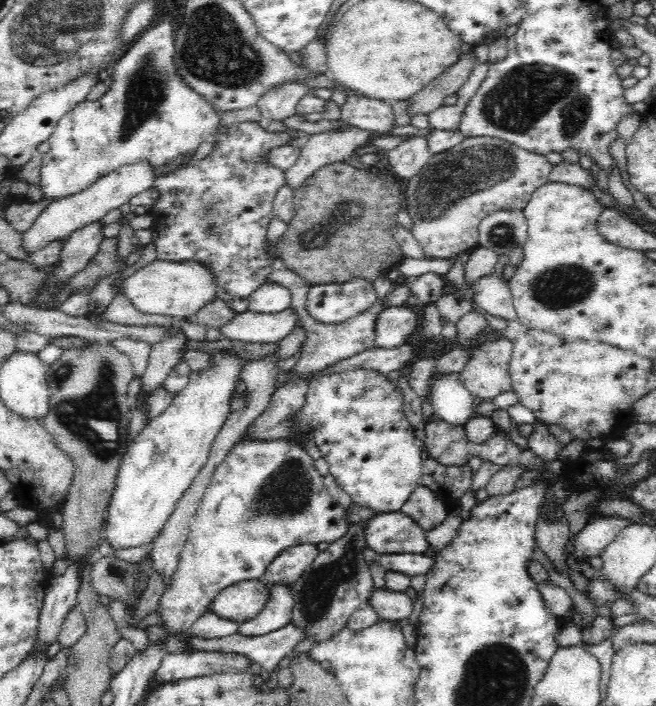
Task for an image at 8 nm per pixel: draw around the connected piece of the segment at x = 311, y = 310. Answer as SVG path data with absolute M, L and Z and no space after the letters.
M354 278L345 283L311 285L305 289L308 315L324 324L340 324L364 314L378 301L371 282Z

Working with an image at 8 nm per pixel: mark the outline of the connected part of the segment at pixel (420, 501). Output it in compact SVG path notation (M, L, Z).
M418 484L401 508L426 531L438 526L447 517L448 505L423 484Z

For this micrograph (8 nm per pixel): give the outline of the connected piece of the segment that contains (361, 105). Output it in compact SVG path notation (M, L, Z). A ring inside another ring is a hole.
M362 95L347 97L341 109L341 119L352 127L376 134L392 134L398 127L394 123L394 113L389 102L369 99Z

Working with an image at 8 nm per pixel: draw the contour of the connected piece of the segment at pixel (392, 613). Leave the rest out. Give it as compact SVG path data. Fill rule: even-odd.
M382 588L375 589L371 594L369 605L381 621L398 622L410 616L413 601L406 593Z

